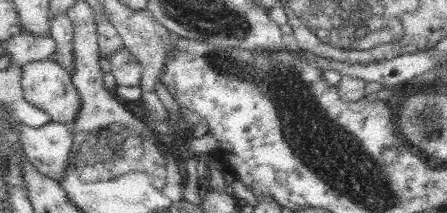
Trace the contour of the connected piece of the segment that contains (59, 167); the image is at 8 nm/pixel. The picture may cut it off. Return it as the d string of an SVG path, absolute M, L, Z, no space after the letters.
M49 122L41 128L31 128L19 124L19 143L24 155L34 164L34 167L53 180L61 180L65 174L65 166L69 160L69 148L73 148L73 131L66 124Z

